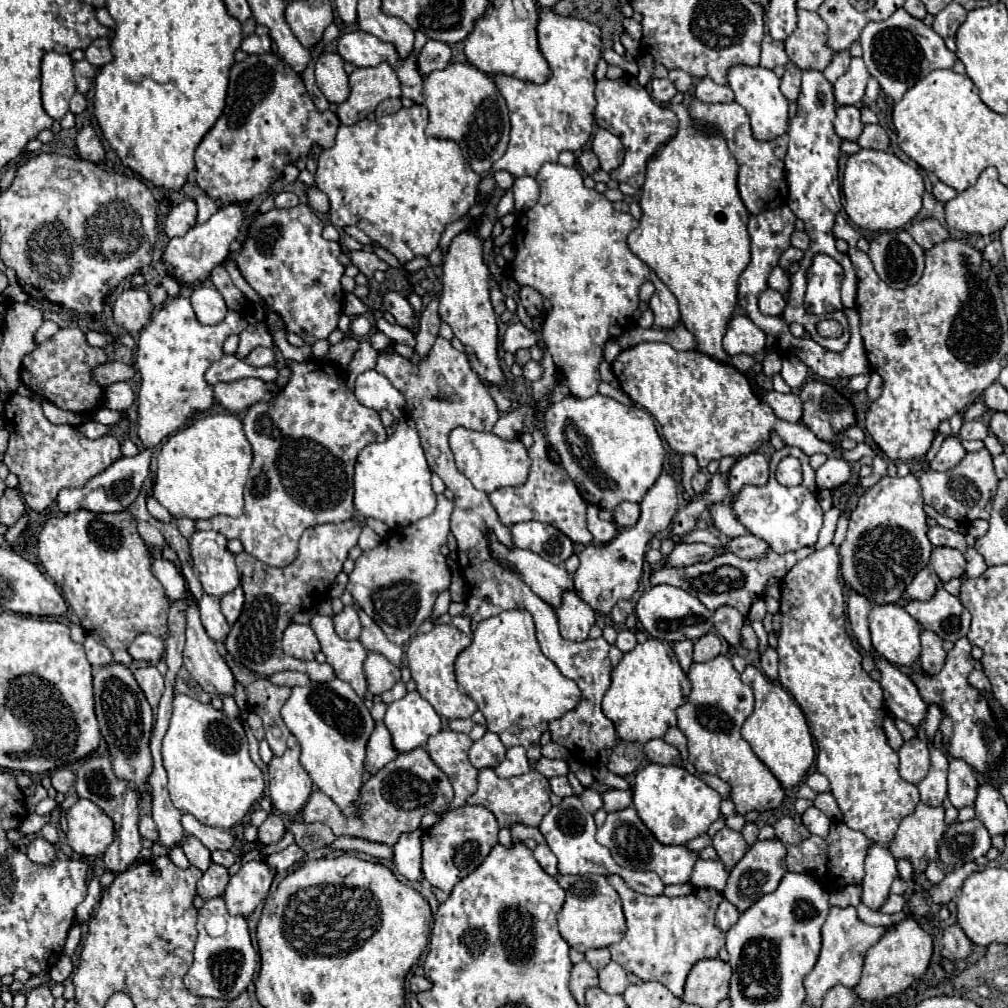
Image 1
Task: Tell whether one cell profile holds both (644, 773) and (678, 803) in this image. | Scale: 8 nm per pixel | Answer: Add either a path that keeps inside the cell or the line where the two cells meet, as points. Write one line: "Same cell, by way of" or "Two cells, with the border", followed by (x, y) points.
Same cell, by way of (655, 799)

